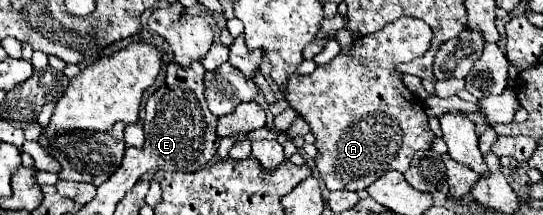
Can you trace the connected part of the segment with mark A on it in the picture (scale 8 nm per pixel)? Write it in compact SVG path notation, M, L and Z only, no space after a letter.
M400 17L378 33L360 37L352 43L348 53L338 53L330 63L318 65L314 73L294 73L288 77L282 93L286 101L310 123L316 137L316 147L320 151L316 157L316 167L330 191L362 191L386 171L396 169L404 173L416 151L430 149L434 133L428 127L428 117L420 101L404 87L402 73L398 71L398 63L422 57L430 47L430 39L432 31L424 21Z

